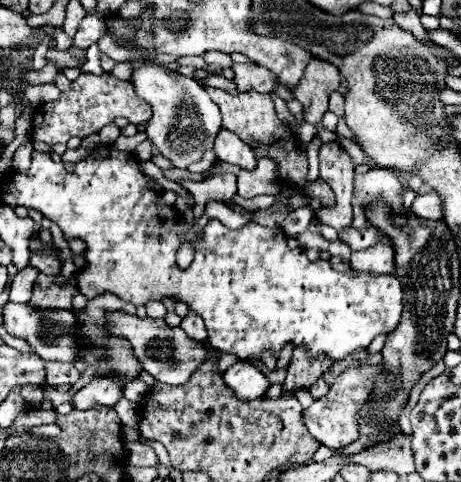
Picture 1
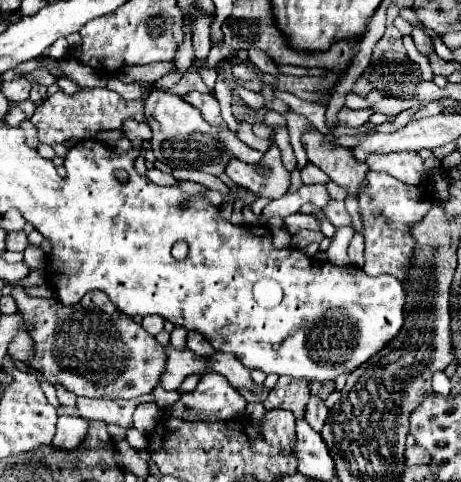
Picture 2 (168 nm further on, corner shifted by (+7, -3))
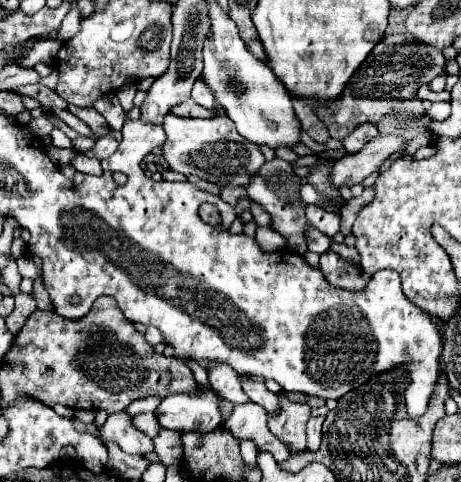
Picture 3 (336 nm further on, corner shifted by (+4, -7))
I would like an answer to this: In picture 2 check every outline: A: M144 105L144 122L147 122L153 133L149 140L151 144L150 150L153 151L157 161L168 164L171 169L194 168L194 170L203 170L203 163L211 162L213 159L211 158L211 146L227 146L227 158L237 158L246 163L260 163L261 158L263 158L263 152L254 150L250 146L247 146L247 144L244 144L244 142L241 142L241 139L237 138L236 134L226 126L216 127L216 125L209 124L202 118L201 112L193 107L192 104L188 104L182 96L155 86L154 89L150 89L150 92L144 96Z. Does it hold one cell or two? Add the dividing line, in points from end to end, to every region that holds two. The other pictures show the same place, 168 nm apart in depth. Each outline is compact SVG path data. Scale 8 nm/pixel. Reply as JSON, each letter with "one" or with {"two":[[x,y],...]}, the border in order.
{"A":"one"}

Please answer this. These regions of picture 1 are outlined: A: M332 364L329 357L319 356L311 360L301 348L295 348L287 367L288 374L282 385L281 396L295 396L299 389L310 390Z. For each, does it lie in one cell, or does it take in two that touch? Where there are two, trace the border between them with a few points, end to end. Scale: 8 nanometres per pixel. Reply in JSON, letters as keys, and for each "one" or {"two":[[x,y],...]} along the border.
{"A":"one"}

